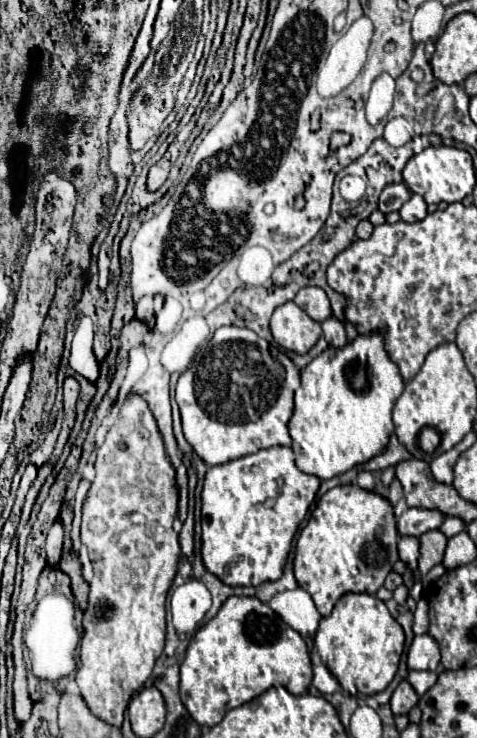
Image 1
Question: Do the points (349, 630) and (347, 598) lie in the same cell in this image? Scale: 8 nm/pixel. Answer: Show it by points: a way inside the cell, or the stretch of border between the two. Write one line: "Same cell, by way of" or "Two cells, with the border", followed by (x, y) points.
Same cell, by way of (348, 628), (346, 616)

